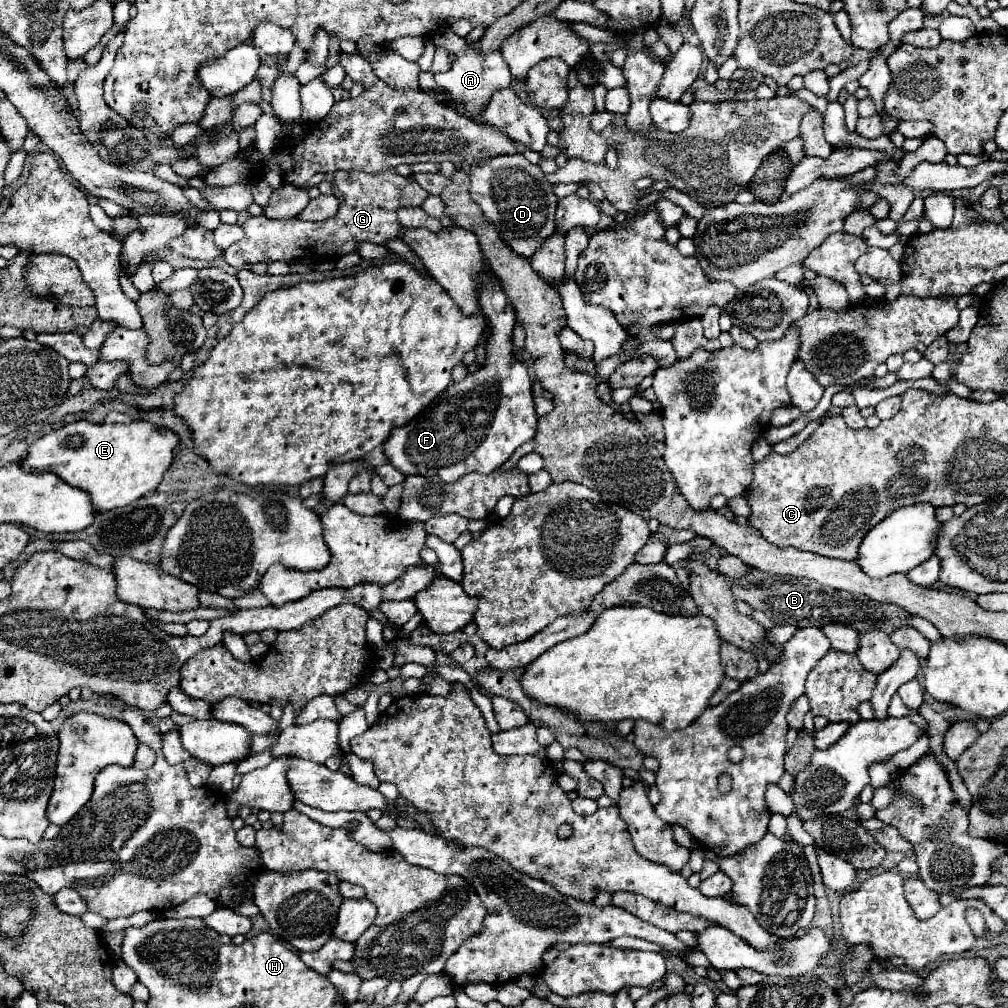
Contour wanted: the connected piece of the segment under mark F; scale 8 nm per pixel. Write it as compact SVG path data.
M492 274L480 278L480 304L488 322L486 362L464 380L452 382L428 408L418 414L418 420L394 428L390 438L382 444L388 462L404 476L438 476L444 482L454 482L468 472L490 474L500 468L512 452L534 438L538 414L532 398L532 378L528 368L516 360L512 334L514 334L514 308L510 306L502 284Z

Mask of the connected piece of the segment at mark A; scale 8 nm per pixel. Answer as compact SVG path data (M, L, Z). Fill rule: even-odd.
M442 28L434 34L434 44L445 48L450 53L458 56L454 66L450 68L450 72L444 72L444 74L436 74L436 84L446 88L452 96L452 102L456 104L456 112L460 116L466 116L470 120L476 120L486 104L490 102L490 96L496 92L496 90L502 90L502 88L508 88L510 82L512 82L512 76L510 76L510 68L508 64L502 60L502 54L500 50L496 52L490 52L490 54L480 54L476 52L472 46L474 44L466 44L464 38L460 36L450 36L450 28Z

